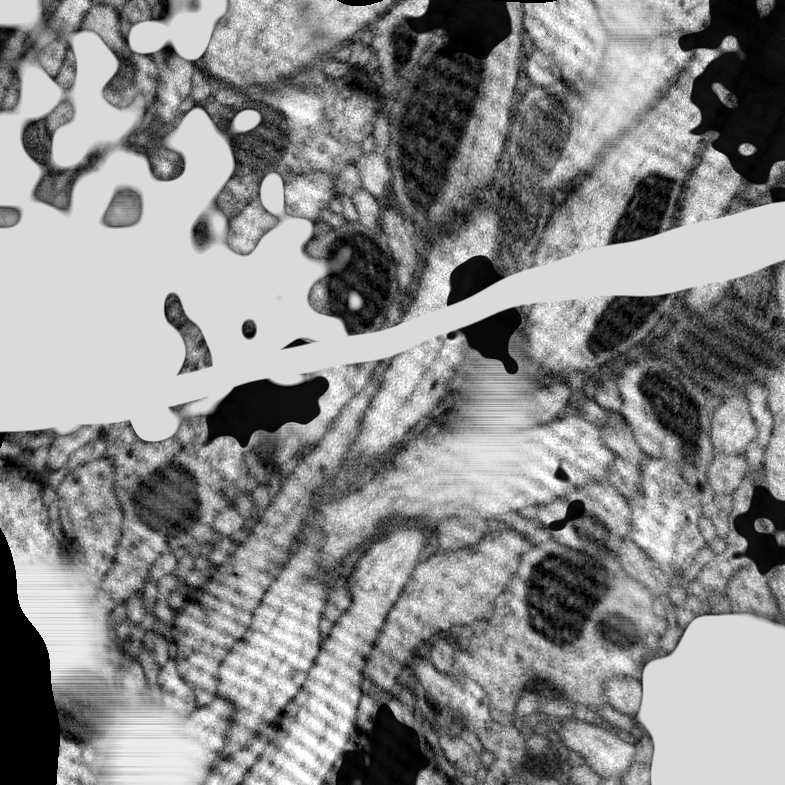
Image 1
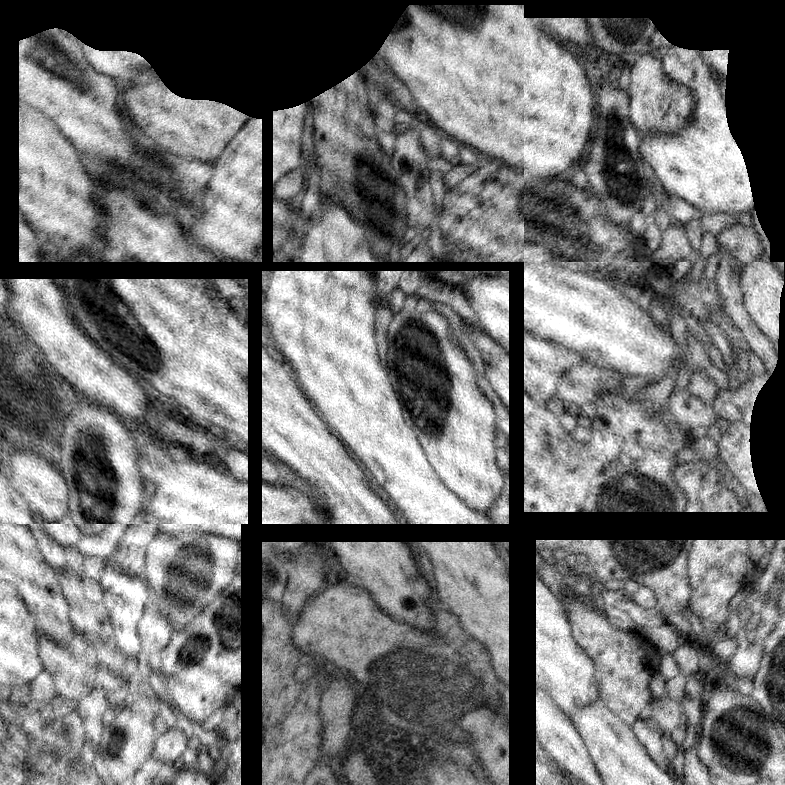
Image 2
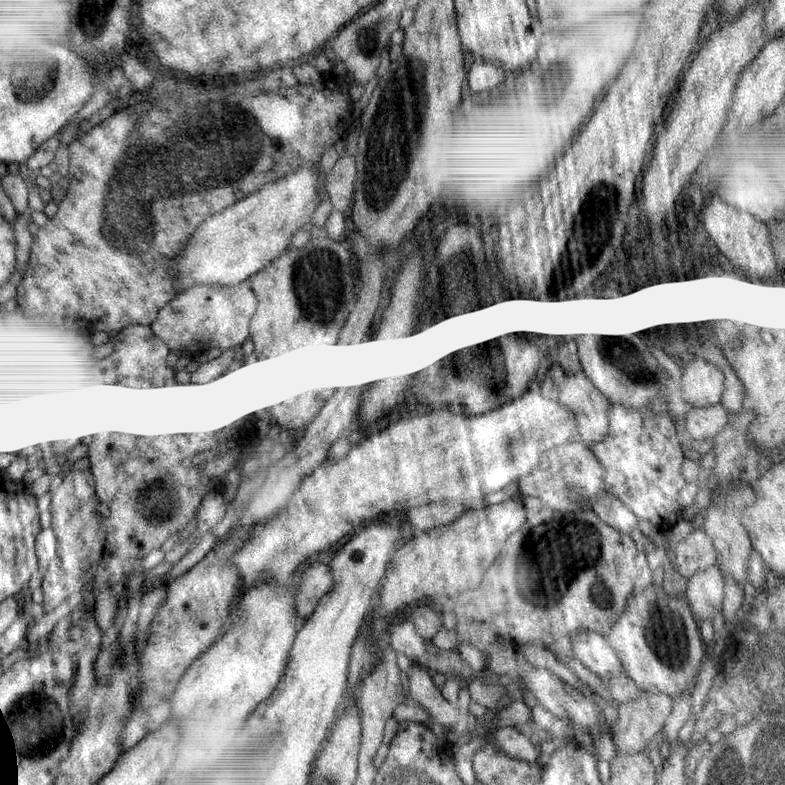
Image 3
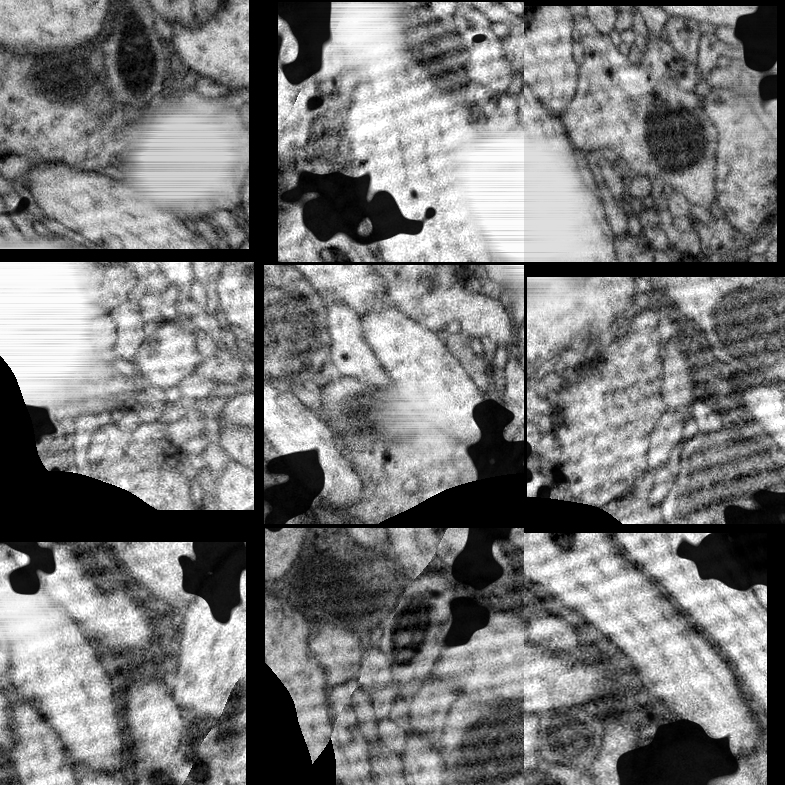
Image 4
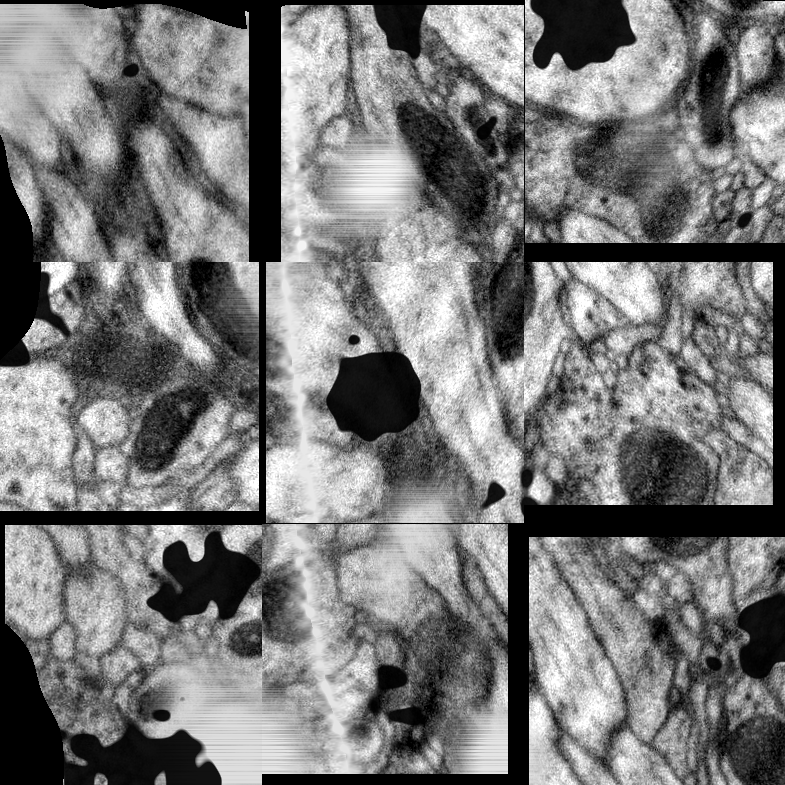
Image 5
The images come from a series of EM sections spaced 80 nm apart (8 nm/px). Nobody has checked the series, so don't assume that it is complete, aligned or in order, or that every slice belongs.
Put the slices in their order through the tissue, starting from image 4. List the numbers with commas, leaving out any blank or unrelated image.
4, 2, 5, 1, 3

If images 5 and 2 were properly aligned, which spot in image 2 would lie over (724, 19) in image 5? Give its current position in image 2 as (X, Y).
(615, 59)

